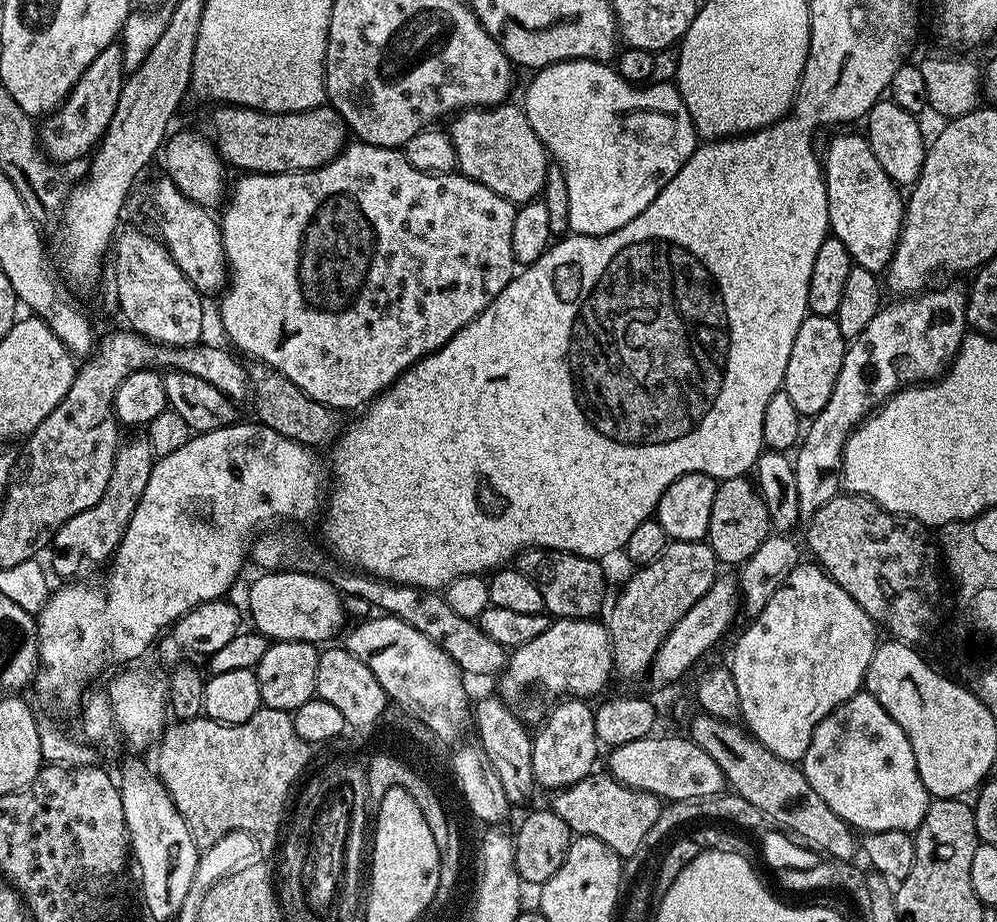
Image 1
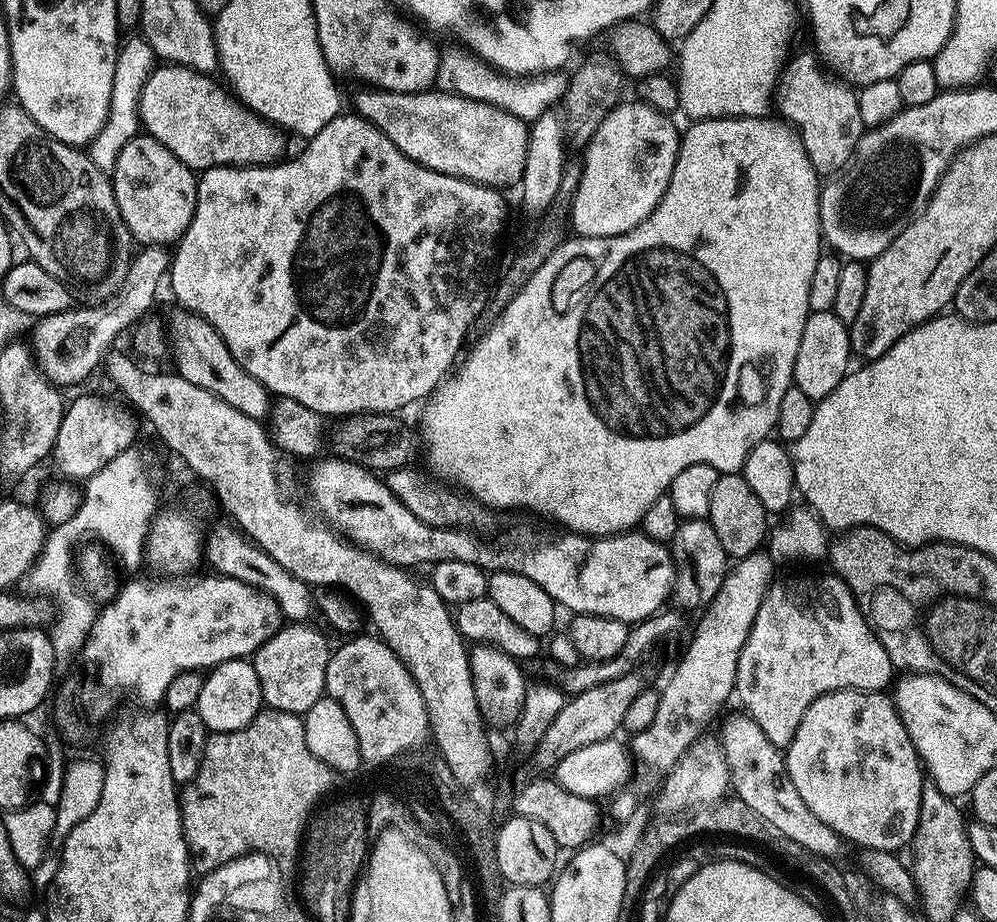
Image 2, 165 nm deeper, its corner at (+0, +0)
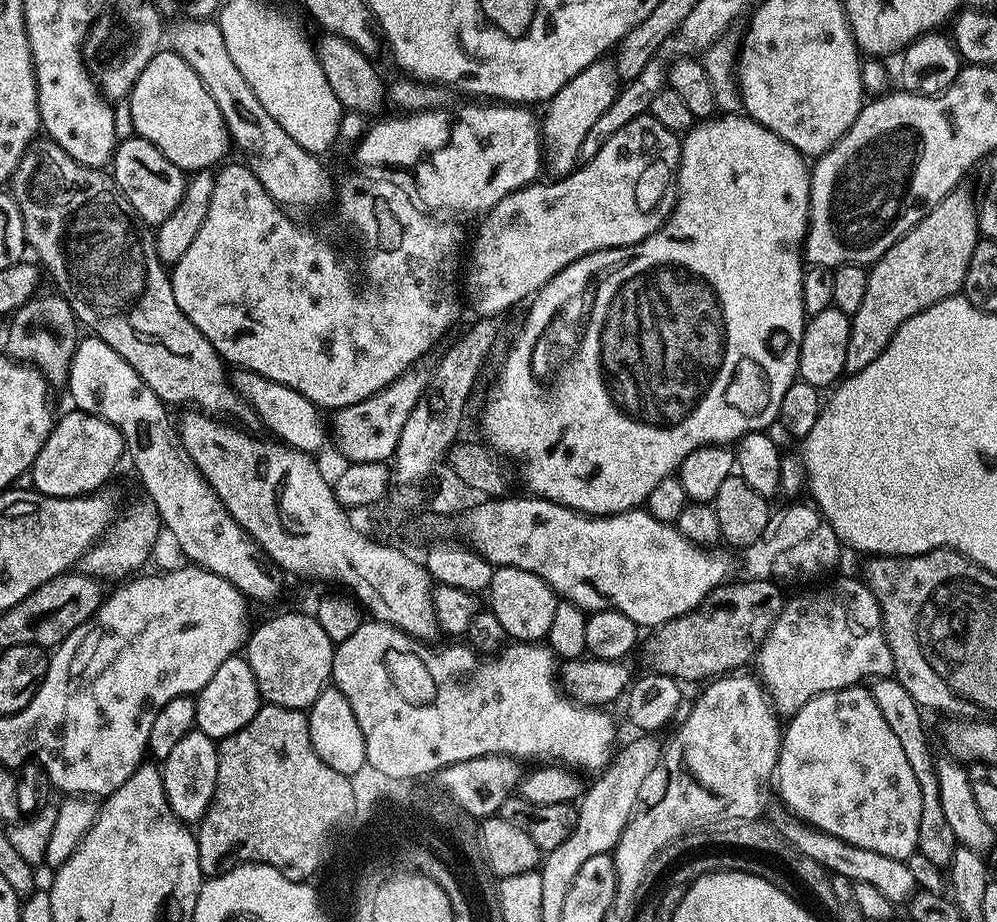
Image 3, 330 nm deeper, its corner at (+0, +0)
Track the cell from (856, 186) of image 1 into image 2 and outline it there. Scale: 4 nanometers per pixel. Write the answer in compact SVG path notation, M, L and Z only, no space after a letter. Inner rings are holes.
M811 51L808 52L796 58L794 56L787 67L778 92L779 115L798 129L816 173L824 178L832 178L848 167L866 129L857 93L837 79L827 80L820 73L821 65L817 57Z

